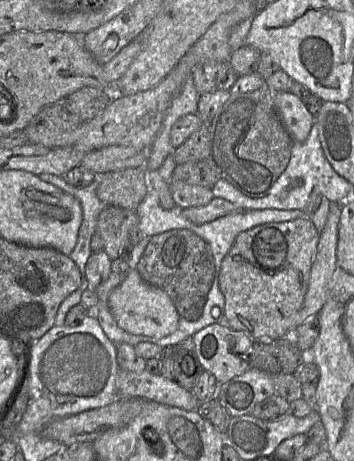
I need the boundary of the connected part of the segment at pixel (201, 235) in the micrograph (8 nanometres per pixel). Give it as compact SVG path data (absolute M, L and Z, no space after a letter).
M263 209L230 213L189 229L173 229L149 238L136 269L149 284L164 290L181 318L196 321L203 313L213 281L219 280L222 260L241 232L267 223L282 223L306 218L303 210Z

